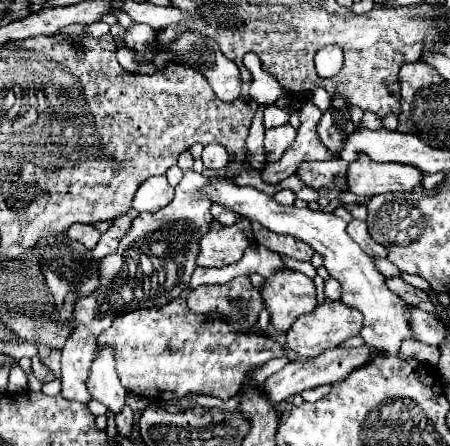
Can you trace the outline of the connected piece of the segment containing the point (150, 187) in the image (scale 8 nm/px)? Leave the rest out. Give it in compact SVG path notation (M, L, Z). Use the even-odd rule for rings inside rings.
M151 176L139 186L133 198L133 208L139 212L157 212L173 200L173 190L175 188L165 176Z

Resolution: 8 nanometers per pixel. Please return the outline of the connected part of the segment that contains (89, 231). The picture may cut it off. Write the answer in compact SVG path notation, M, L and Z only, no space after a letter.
M73 224L73 226L67 228L67 238L75 240L75 242L81 242L87 250L93 250L95 244L99 242L101 234L99 234L99 230L95 230L89 224Z

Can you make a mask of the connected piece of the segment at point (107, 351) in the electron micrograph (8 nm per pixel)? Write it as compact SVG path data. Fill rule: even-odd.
M101 346L95 350L93 364L87 378L87 388L91 396L103 402L113 414L117 414L123 408L127 392L117 378L115 350L111 346Z

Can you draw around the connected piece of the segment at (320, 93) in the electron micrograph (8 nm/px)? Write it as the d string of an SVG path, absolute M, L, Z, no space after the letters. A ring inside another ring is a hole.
M317 86L317 88L313 88L313 90L311 90L309 100L311 100L315 106L319 106L323 112L331 106L331 96L329 96L321 86Z

